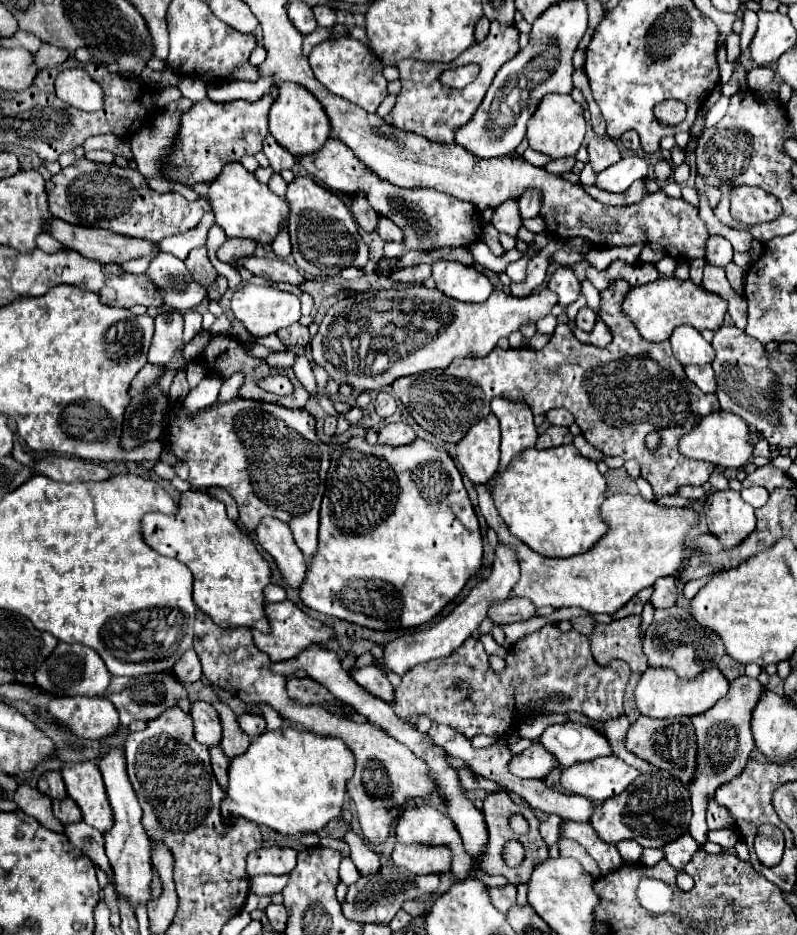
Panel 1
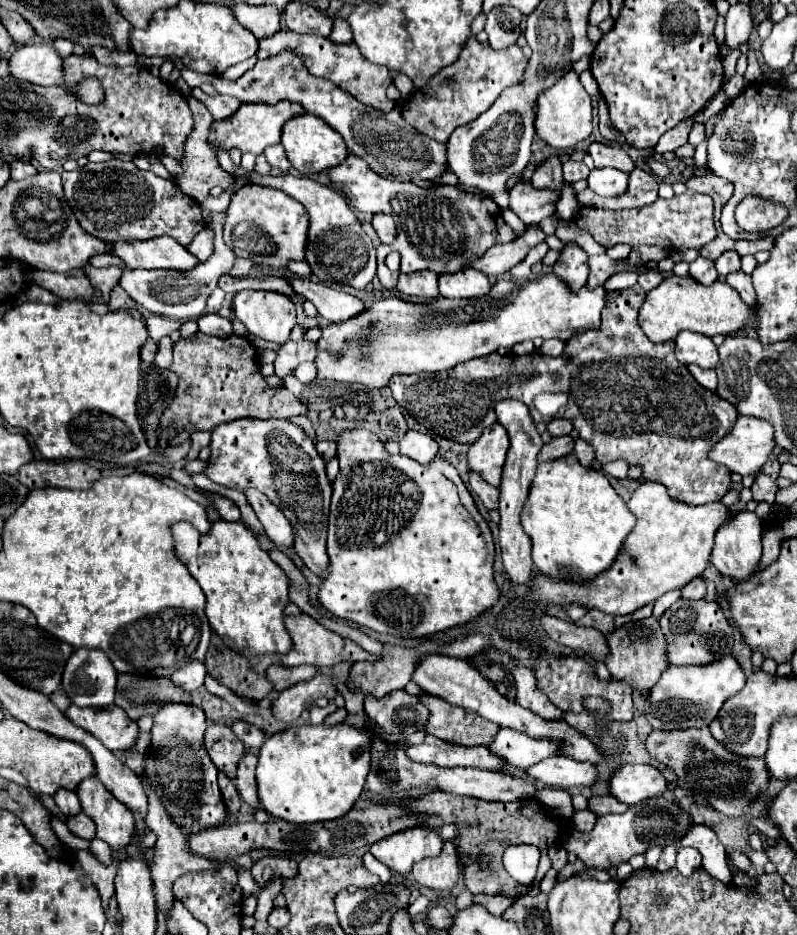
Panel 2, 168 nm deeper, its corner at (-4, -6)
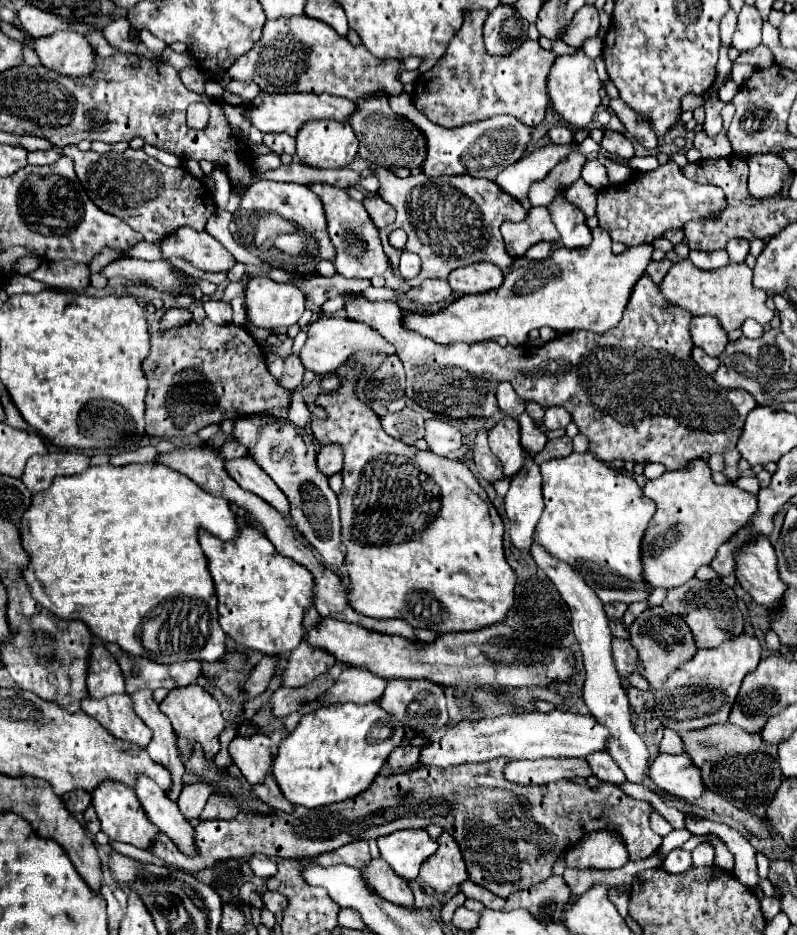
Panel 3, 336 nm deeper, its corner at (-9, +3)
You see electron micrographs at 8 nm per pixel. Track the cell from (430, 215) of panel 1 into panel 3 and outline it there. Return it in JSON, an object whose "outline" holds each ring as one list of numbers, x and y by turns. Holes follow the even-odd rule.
{"outline":[[387,168,377,170,377,178,381,184,379,196,397,212,395,222,389,224,389,228,381,230,381,240,391,260,391,266,399,266,401,254,401,250,395,250,389,244,389,234,397,228,407,232,405,248,415,252,423,262,421,274,413,280,407,280,409,286,417,286,427,278,447,280,449,272,453,272,455,268,463,268,475,262,493,262,503,270,513,266,515,256,507,252,499,226,503,220,521,222,525,220,527,212,519,200,509,196,495,182,465,174,439,178,425,178,423,174,417,174,399,178]]}

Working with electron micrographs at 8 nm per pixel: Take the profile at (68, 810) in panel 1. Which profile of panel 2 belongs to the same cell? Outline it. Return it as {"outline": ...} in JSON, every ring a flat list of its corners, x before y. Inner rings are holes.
{"outline":[[78,813,78,815,74,815,74,817,68,817,66,819,66,825,68,825,68,829,74,833,74,835,78,835,78,837,82,837,82,839,92,839,94,835,96,835,96,827,94,827,94,821,86,815,86,813]]}

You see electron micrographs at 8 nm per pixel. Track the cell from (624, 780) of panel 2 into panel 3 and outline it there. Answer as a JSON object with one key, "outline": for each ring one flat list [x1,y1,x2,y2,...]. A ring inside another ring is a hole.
{"outline":[[659,754,653,760,649,774,659,790,689,802,701,798,705,792,701,770,693,766,687,754]]}

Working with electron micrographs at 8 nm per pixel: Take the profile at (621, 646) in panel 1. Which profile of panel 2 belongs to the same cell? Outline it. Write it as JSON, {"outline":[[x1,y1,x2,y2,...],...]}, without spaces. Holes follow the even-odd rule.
{"outline":[[648,617,642,621,632,621,616,631,612,631,610,635,606,635,606,643,608,643,610,653,606,655,604,663,610,671,610,675,614,679,622,679,622,681,630,683,634,689,652,689,652,685,656,685,656,681,660,679,662,671,668,667,666,641,660,631,658,619,654,619,654,617]]}

